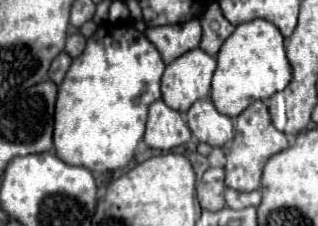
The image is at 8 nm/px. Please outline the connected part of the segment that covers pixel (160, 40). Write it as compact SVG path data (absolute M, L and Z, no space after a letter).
M197 19L187 21L183 25L163 25L163 27L149 27L145 37L155 45L161 53L165 63L181 57L183 53L195 49L201 41L201 25Z

